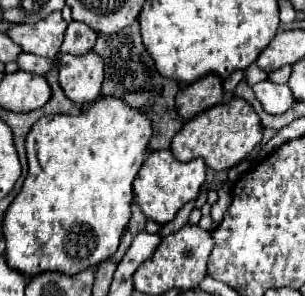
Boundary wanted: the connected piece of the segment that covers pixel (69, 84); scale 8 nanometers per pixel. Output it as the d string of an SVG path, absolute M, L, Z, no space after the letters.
M96 53L88 57L62 55L58 61L60 87L64 95L76 105L94 103L100 95L100 85L104 79L104 61Z

